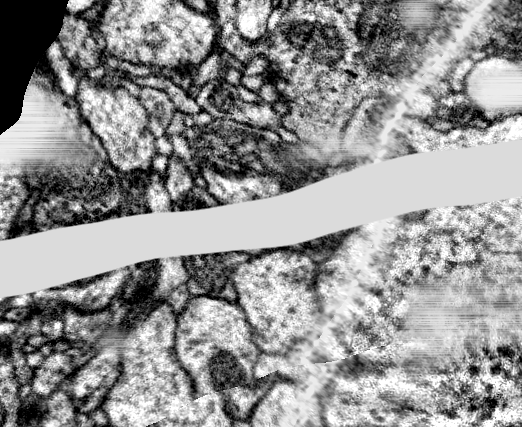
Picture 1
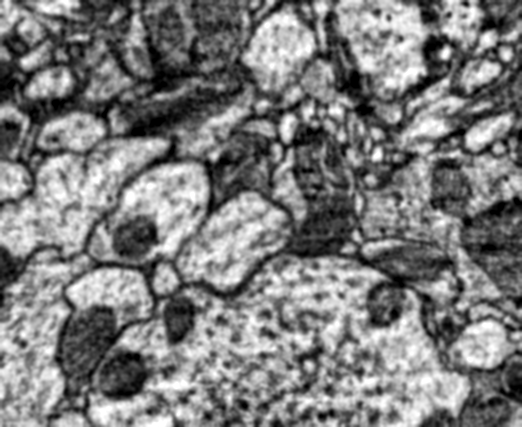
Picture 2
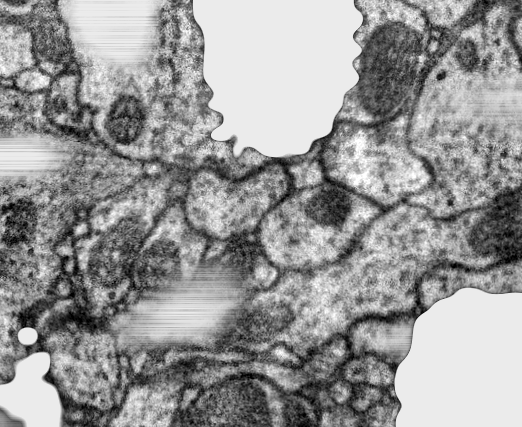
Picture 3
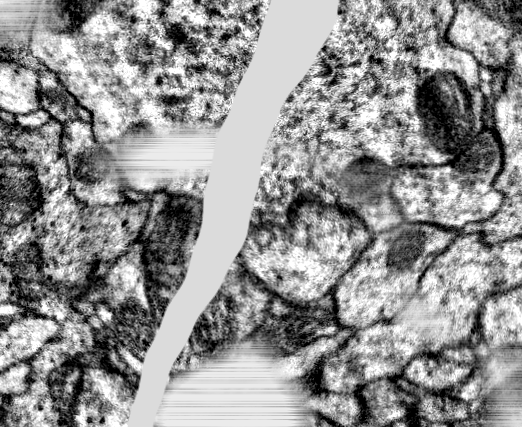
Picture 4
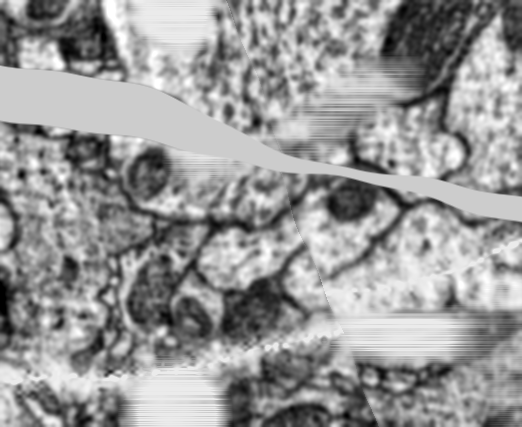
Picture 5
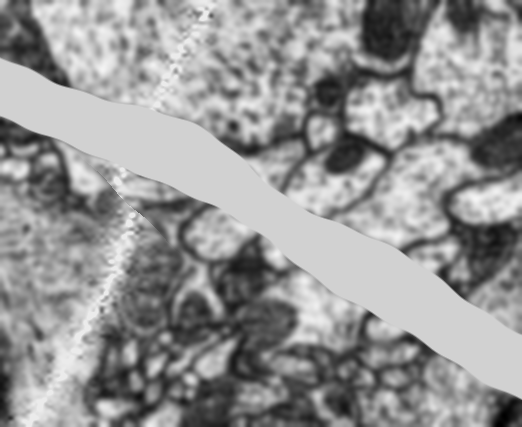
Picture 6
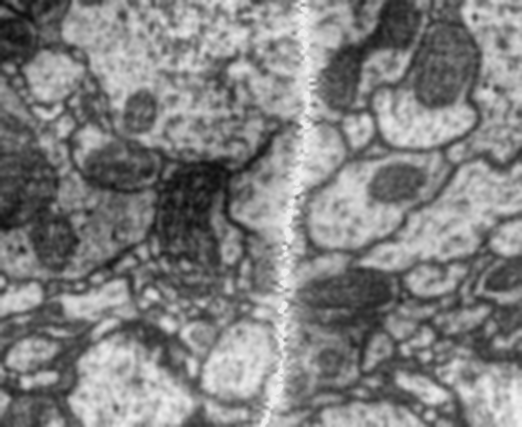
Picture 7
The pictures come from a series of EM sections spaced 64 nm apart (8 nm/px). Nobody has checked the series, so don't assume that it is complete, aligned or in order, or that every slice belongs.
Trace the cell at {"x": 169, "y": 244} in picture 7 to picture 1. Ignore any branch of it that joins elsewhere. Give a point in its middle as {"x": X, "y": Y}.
{"x": 241, "y": 166}

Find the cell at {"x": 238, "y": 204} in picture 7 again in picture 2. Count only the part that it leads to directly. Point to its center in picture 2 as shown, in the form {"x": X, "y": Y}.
{"x": 235, "y": 238}

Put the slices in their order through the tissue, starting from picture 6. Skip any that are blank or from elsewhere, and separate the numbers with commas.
6, 5, 3, 4, 1, 2, 7

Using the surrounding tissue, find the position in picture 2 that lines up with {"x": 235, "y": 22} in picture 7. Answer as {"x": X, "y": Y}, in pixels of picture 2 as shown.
{"x": 293, "y": 403}

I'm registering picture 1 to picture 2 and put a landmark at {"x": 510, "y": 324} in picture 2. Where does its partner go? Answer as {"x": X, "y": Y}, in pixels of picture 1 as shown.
{"x": 484, "y": 60}

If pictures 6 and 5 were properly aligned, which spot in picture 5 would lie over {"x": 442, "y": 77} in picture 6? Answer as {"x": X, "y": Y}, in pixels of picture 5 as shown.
{"x": 475, "y": 119}

